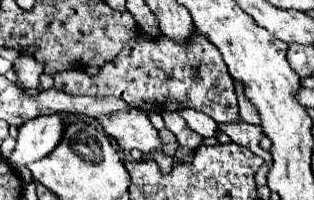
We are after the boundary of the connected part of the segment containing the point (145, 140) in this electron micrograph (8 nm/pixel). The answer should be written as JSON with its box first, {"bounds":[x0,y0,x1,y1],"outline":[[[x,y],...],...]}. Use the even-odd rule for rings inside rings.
{"bounds":[97,109,177,155],"outline":[[[129,109],[129,111],[109,113],[109,115],[97,117],[97,121],[103,127],[103,131],[109,137],[113,137],[117,141],[117,145],[125,151],[139,149],[141,153],[149,153],[153,149],[163,147],[165,153],[173,155],[177,149],[177,145],[163,145],[161,143],[157,129],[151,125],[145,111]]]}

